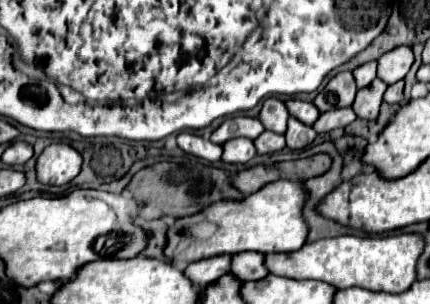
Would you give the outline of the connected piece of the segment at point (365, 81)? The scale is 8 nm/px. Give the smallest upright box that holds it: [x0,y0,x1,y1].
[352,62,376,88]

